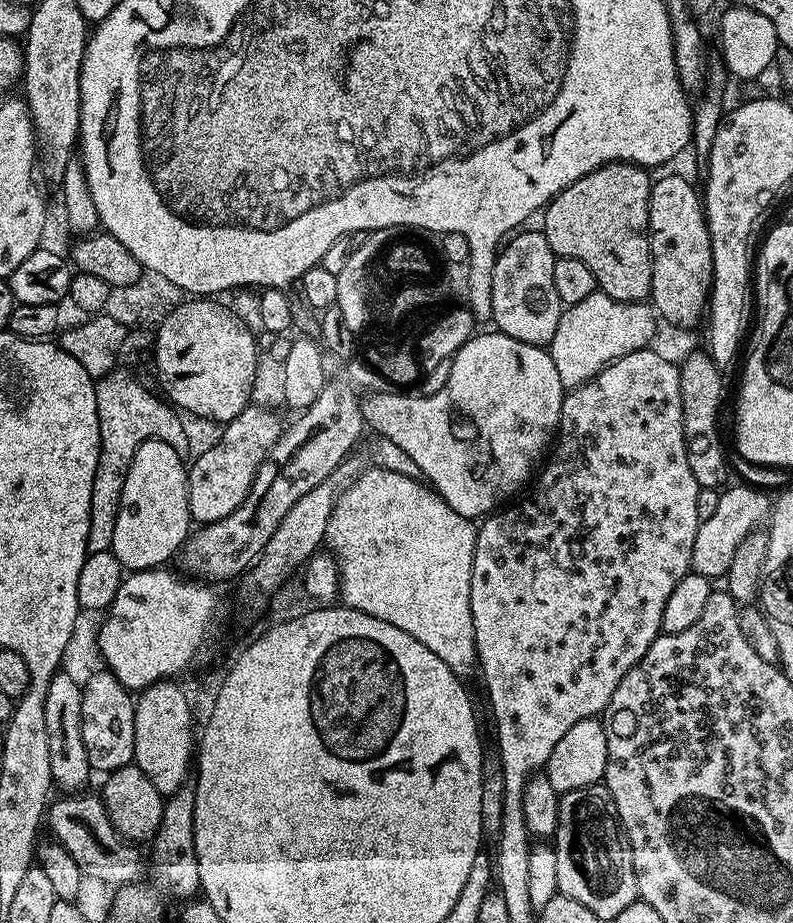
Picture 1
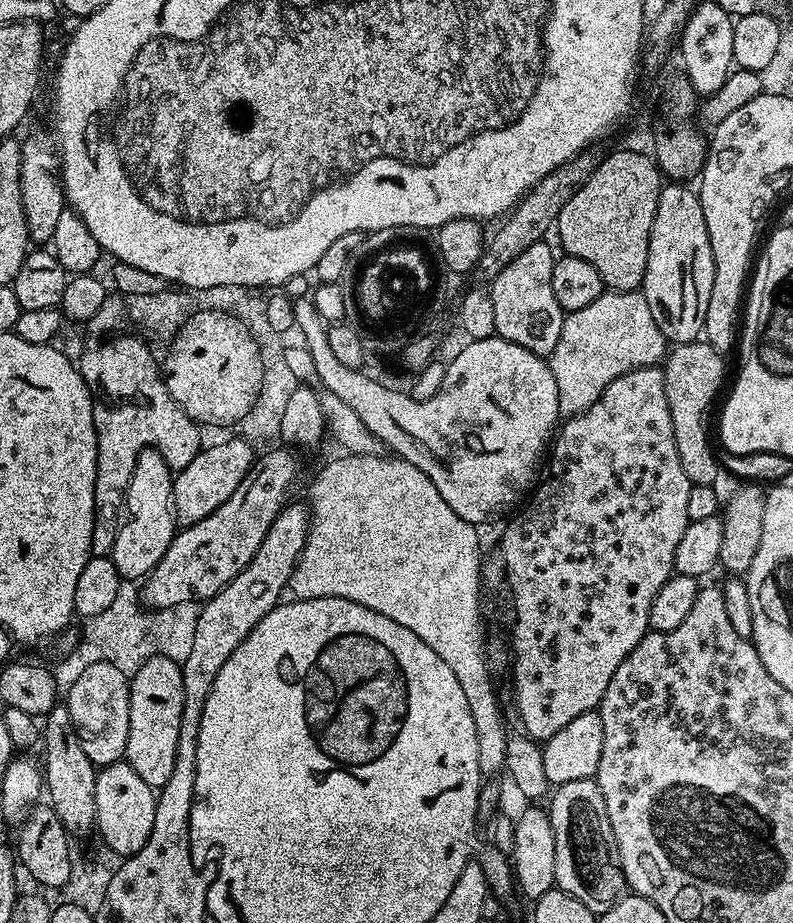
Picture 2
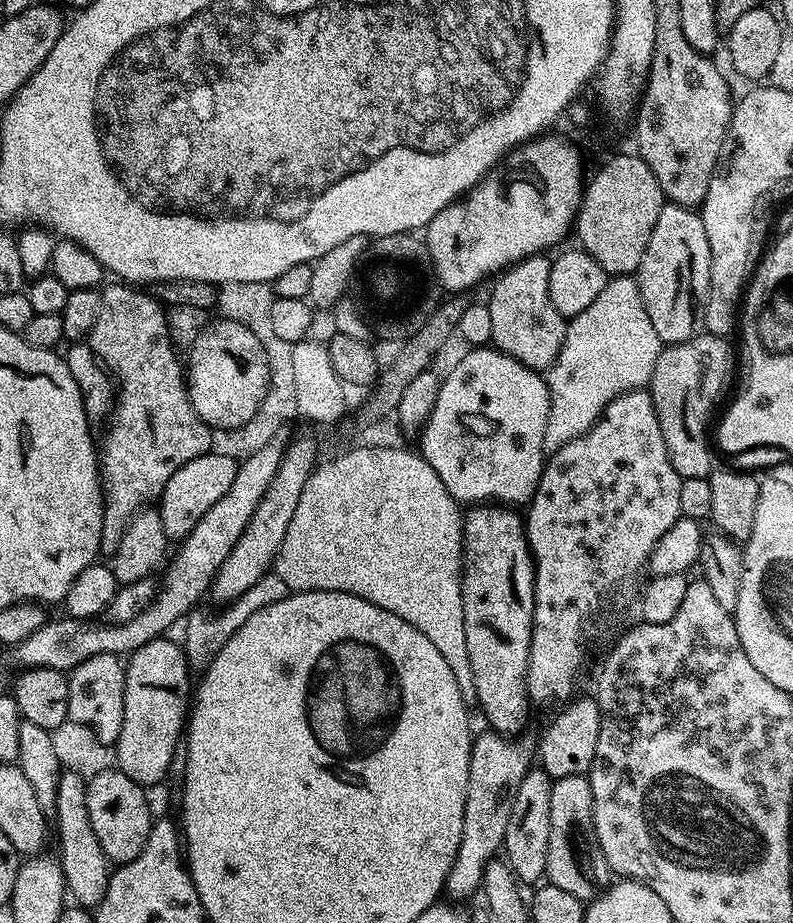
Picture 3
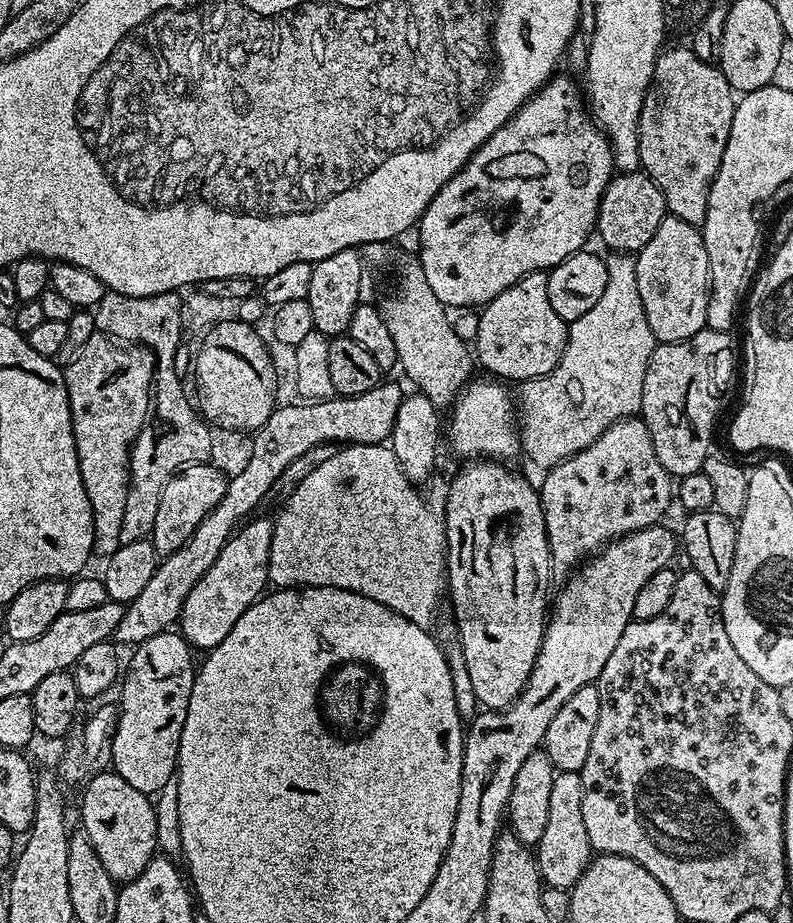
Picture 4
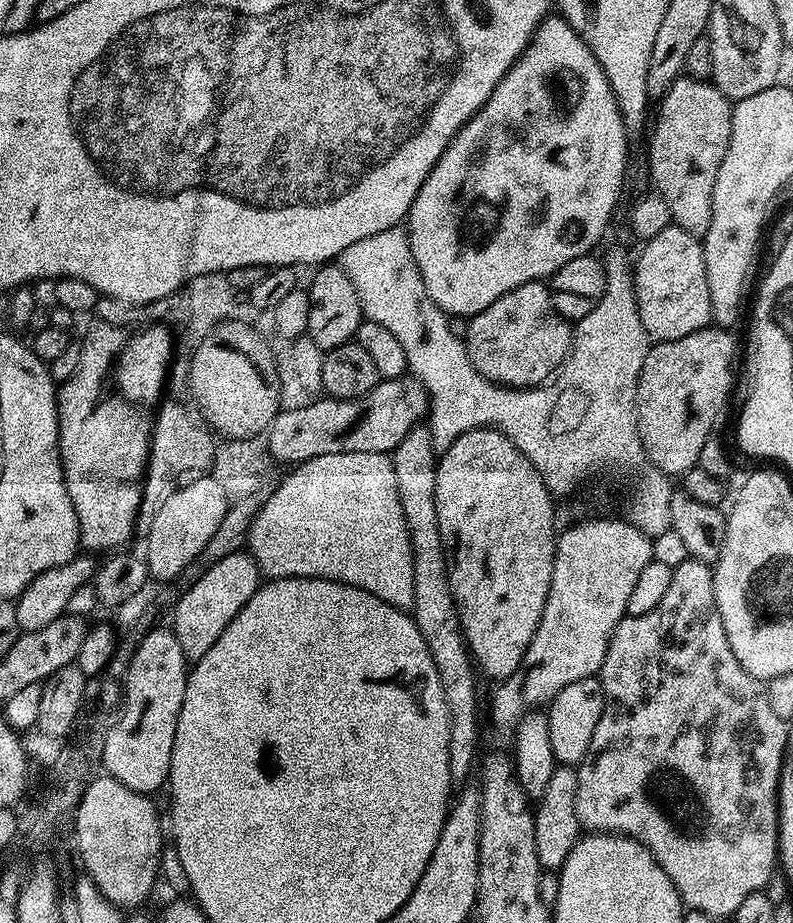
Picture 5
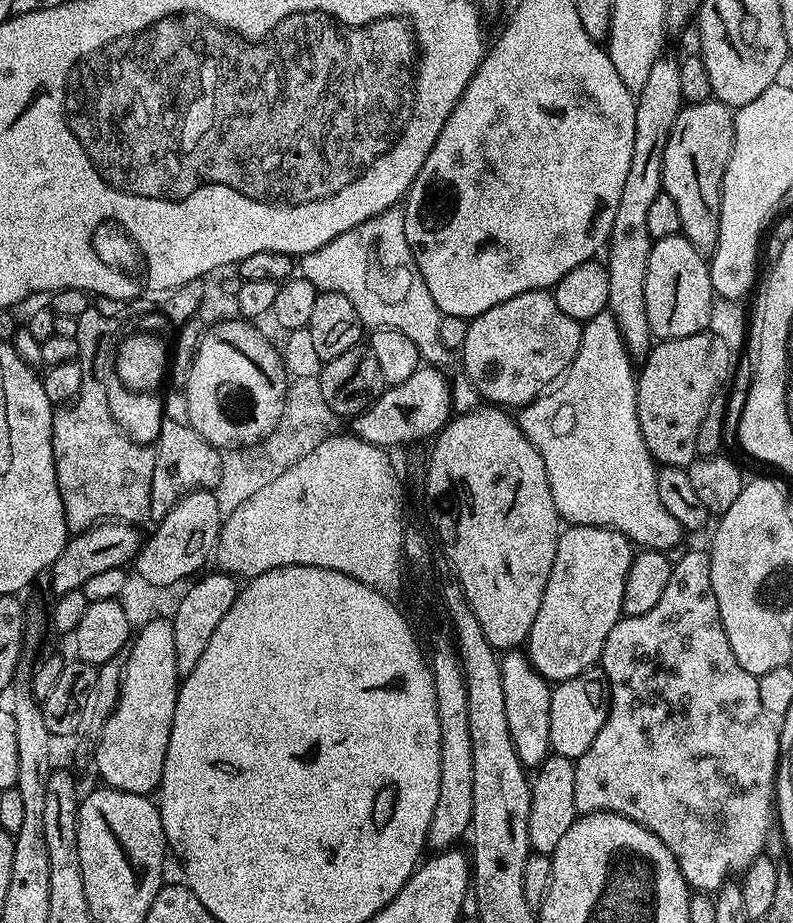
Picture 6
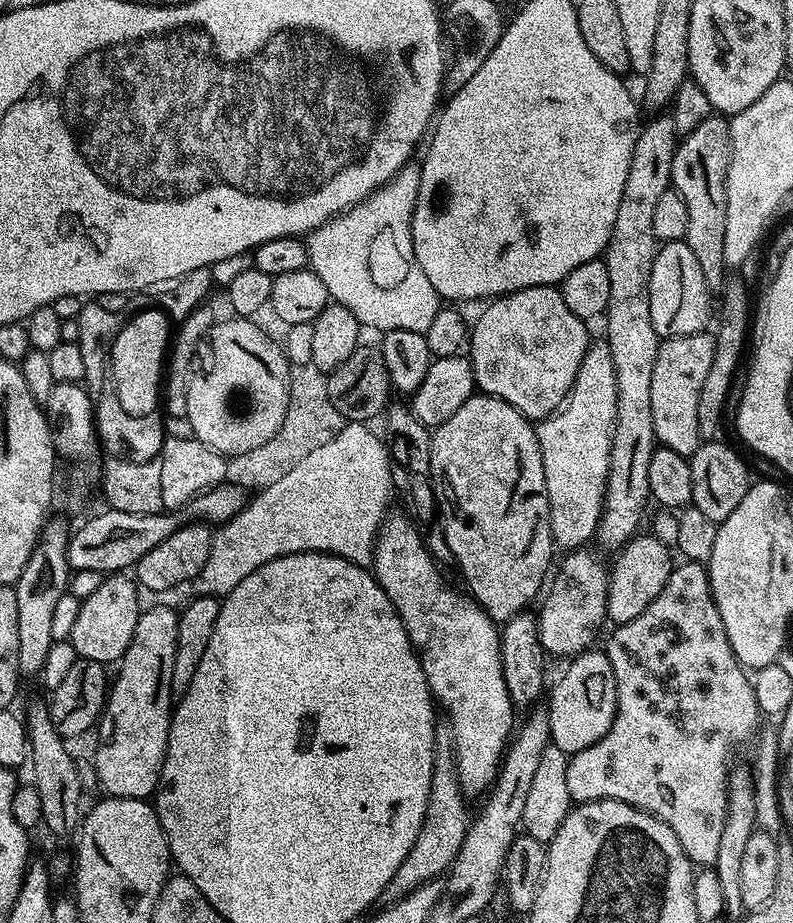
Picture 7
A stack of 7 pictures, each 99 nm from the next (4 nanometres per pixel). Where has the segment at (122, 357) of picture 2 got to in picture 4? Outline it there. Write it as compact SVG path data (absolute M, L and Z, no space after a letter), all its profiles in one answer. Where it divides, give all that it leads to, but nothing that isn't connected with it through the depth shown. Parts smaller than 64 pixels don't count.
M105 291L102 302L94 309L99 331L117 341L143 346L154 357L156 404L154 400L154 415L141 428L128 459L128 493L126 514L122 518L121 544L149 539L154 526L154 514L158 514L158 502L162 502L162 490L166 482L170 482L180 469L189 464L207 464L212 459L212 428L194 407L193 401L192 404L188 401L184 384L176 373L178 365L175 354L182 345L182 306L179 291L153 296L127 296Z

